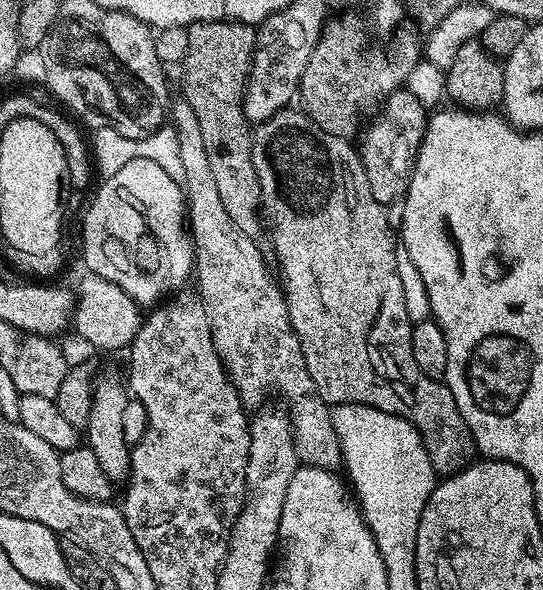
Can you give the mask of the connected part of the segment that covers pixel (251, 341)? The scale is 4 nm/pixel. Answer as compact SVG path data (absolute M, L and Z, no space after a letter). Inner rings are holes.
M176 98L169 107L169 123L177 135L180 146L181 162L185 169L185 181L181 184L185 192L185 215L189 220L189 234L195 249L194 282L199 282L197 294L203 299L205 313L209 317L213 345L217 349L223 368L231 383L237 389L244 407L258 409L264 406L270 391L280 395L291 417L291 430L295 432L295 448L299 454L300 464L308 467L325 467L335 469L343 462L343 454L339 448L337 435L333 433L331 407L317 393L317 385L313 385L313 377L309 377L309 369L305 365L305 357L301 353L301 345L295 336L293 325L289 321L289 313L285 305L283 288L276 276L267 268L263 260L263 251L256 240L245 237L237 224L225 213L221 206L221 196L217 193L217 185L213 181L213 173L209 169L209 157L205 153L205 140L201 138L201 128L189 101Z

